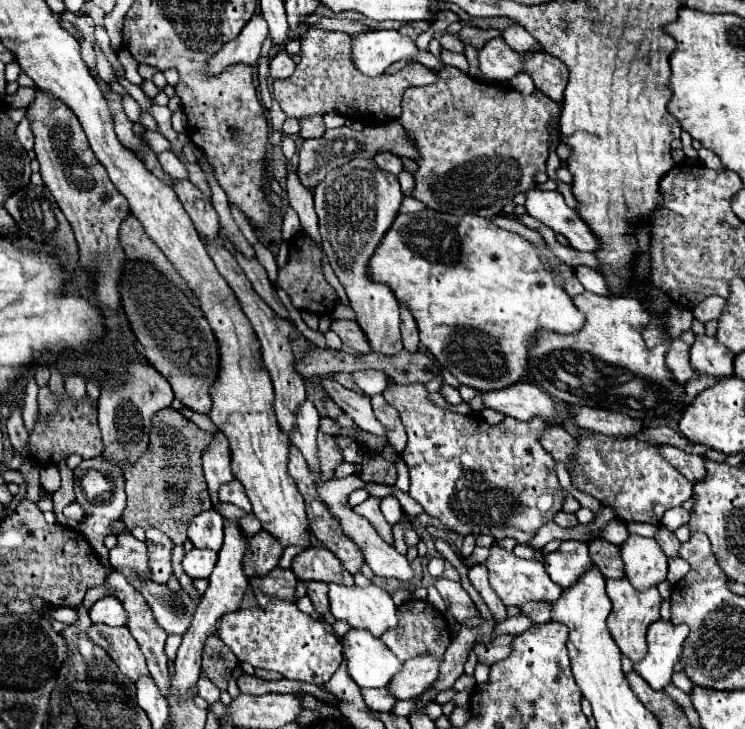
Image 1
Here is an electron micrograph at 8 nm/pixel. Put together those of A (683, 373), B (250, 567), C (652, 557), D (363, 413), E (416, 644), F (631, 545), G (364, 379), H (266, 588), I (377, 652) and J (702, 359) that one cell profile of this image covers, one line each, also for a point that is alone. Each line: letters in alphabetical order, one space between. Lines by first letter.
A
B
C F
D
E
G
H
I
J

